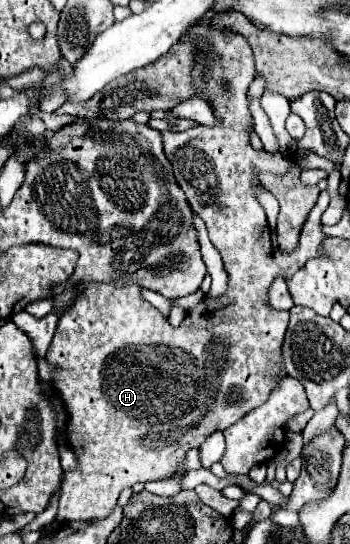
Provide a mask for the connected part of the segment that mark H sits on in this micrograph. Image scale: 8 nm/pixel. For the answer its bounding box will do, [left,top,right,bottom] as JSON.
[47,16,329,522]

